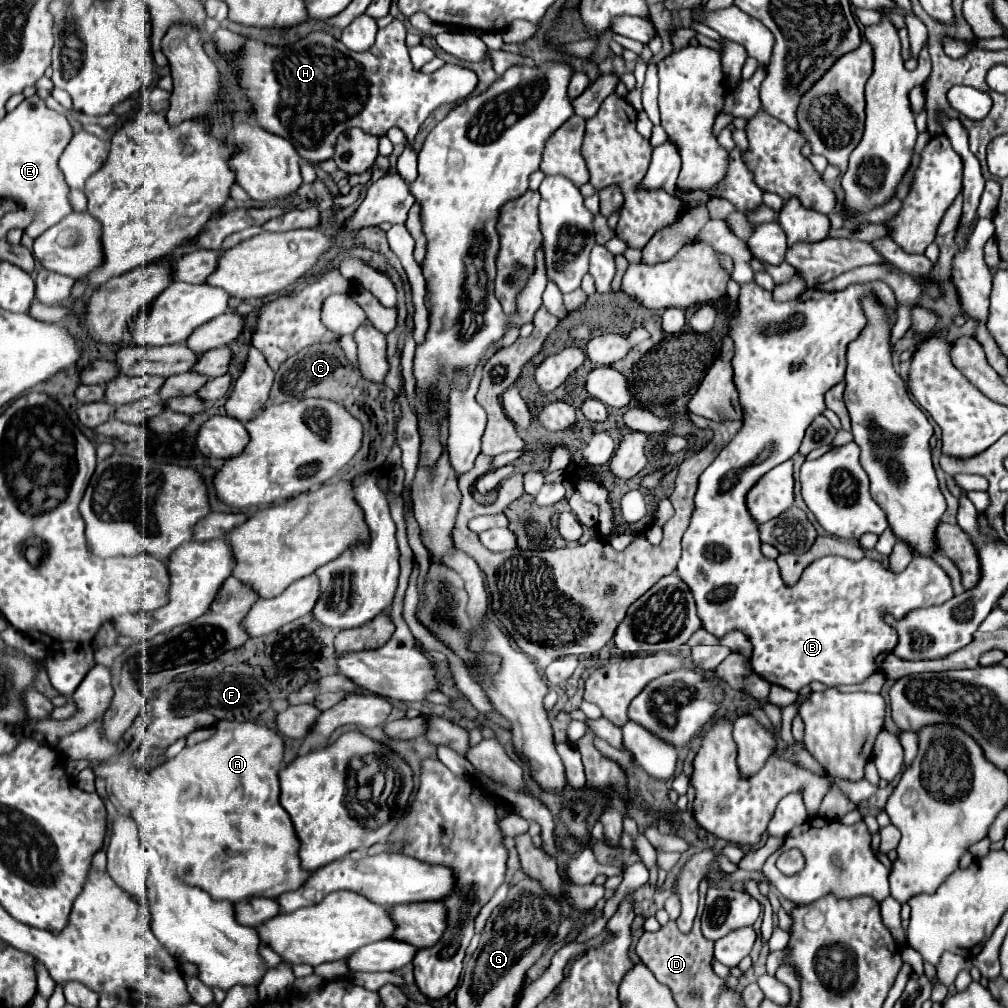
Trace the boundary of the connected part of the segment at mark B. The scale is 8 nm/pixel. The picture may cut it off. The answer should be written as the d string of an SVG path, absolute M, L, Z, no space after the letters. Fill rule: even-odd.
M756 282L742 286L738 312L730 320L730 338L736 346L732 366L734 384L740 392L740 404L744 410L744 424L740 432L730 440L730 444L720 450L714 462L700 476L700 486L694 498L696 508L692 514L692 522L682 538L682 558L676 568L678 576L692 588L702 626L718 638L732 630L744 632L754 646L752 668L770 684L794 692L814 680L826 686L858 684L866 680L872 672L880 668L882 660L894 650L898 642L896 628L888 626L882 620L882 612L890 612L896 620L902 620L914 608L938 606L954 598L948 574L934 560L922 556L914 556L908 568L900 574L892 574L886 566L870 558L852 562L840 556L826 556L812 562L804 570L800 584L788 588L780 578L778 564L760 552L762 542L758 522L752 520L746 506L746 494L750 492L750 488L766 472L790 460L798 452L810 420L826 410L824 394L836 382L844 380L846 346L860 334L866 324L866 316L858 302L858 298L866 292L876 294L876 298L880 298L880 304L884 304L888 314L892 316L892 322L896 322L896 298L884 282L852 284L842 292L824 292L820 288L810 288L794 302L776 302L772 298L772 292L764 290ZM784 312L796 312L802 326L786 330L784 334L766 336L764 330L768 328L768 324L778 322Z

